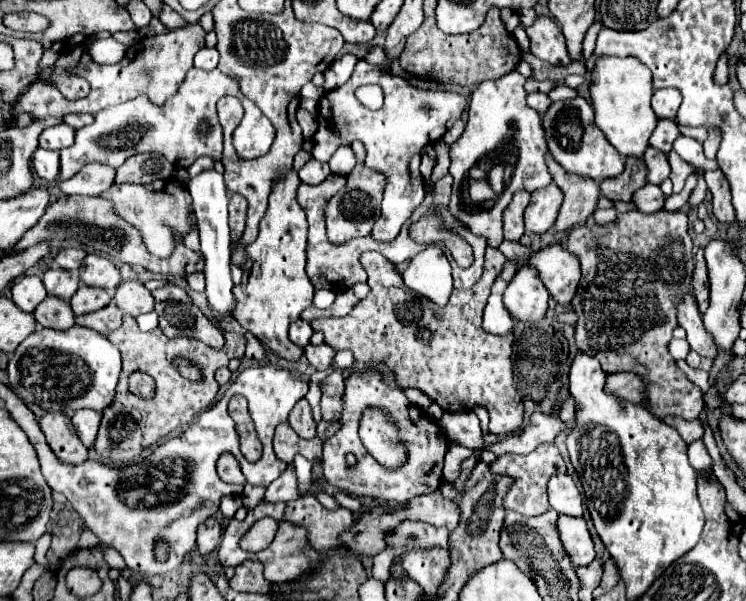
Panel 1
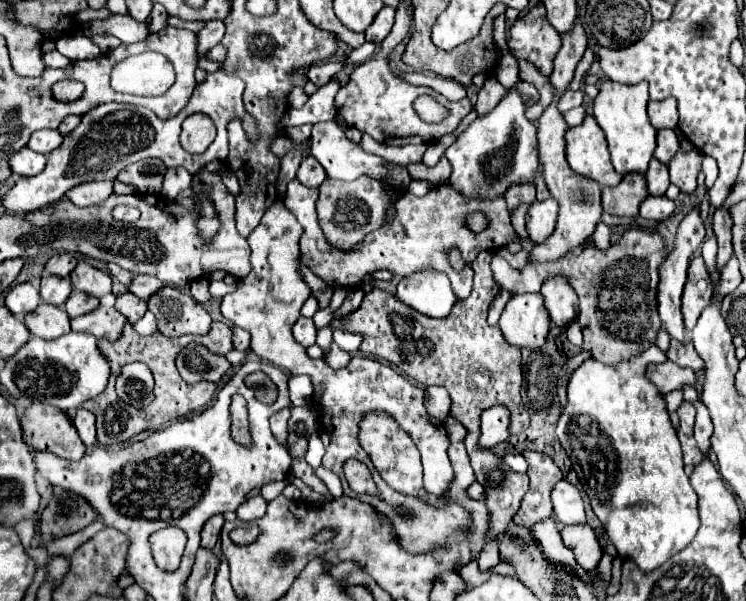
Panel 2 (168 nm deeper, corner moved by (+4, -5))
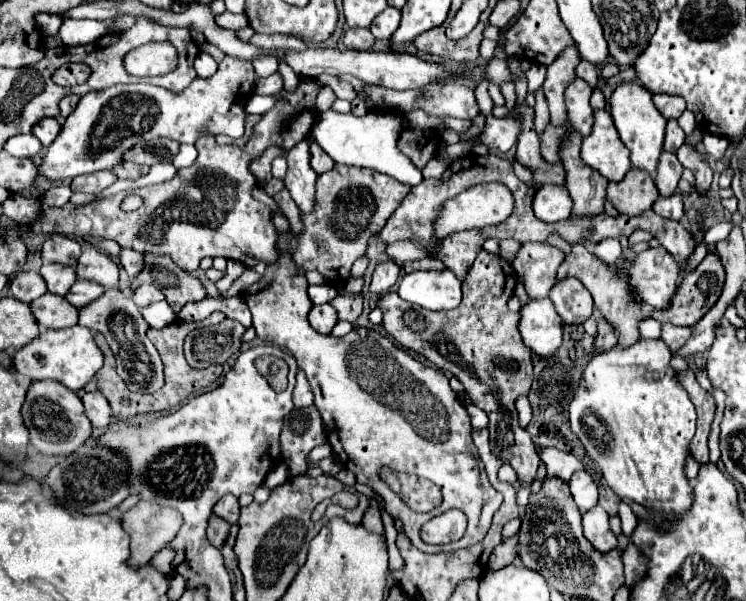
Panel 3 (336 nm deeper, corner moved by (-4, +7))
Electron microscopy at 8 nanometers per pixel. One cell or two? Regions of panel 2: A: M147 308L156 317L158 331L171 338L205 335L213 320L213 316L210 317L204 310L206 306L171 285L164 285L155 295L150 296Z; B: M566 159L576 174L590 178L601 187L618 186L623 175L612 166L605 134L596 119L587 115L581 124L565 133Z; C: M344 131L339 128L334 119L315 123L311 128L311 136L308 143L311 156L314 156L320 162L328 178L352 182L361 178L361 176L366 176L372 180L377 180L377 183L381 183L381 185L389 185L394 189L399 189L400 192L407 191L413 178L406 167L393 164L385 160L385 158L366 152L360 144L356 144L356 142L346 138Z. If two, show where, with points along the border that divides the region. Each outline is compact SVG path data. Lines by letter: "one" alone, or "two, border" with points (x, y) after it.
A: one
B: one
C: one

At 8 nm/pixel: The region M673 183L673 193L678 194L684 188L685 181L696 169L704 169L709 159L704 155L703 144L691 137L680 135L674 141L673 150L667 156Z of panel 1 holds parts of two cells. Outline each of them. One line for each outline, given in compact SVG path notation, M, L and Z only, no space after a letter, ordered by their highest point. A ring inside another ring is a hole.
M680 135L674 141L673 150L684 160L696 169L704 169L709 159L704 155L703 144L698 143L691 137Z
M671 150L670 154L667 156L668 162L670 164L671 173L669 178L673 183L673 193L678 194L684 188L685 181L687 177L689 177L692 172L696 170L696 168L682 160L680 156L674 151Z

